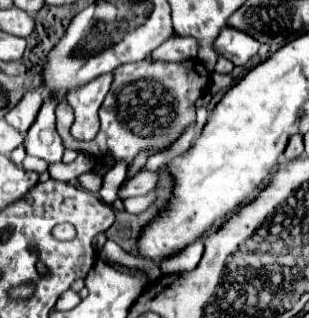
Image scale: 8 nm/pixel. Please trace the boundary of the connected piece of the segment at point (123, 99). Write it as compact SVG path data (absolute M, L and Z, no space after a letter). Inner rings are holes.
M197 58L175 64L141 60L135 64L123 64L113 74L113 86L99 108L101 128L91 142L81 142L71 136L69 104L57 104L57 132L63 138L65 148L87 152L97 158L109 154L115 162L133 162L141 150L155 154L169 148L187 126L195 124L195 102L203 96L211 78L207 68Z

